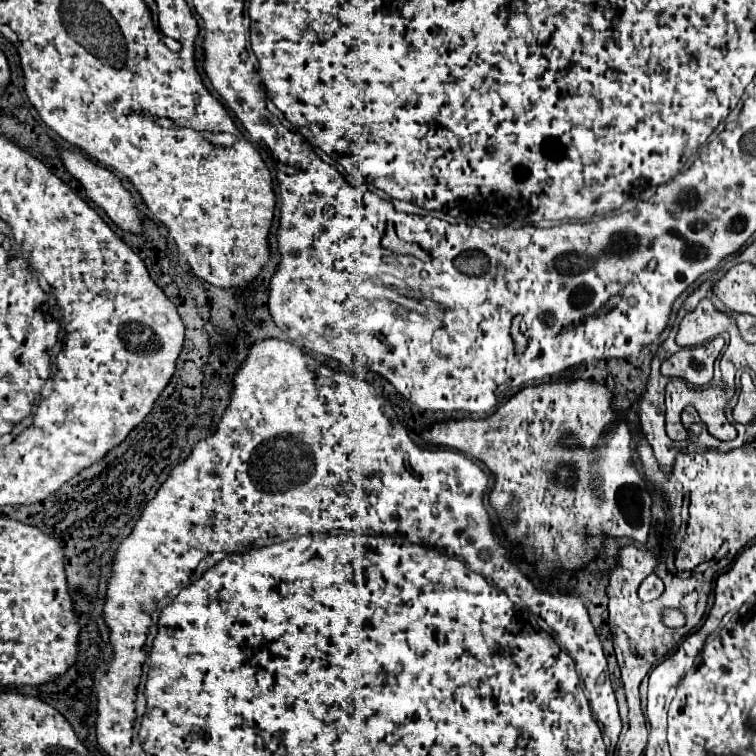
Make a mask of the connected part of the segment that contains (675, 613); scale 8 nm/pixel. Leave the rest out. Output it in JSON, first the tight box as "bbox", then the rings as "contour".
{"bbox":[662,609,686,628],"contour":[[[664,609],[662,616],[664,625],[670,628],[681,627],[686,622],[684,613],[678,609]]]}

